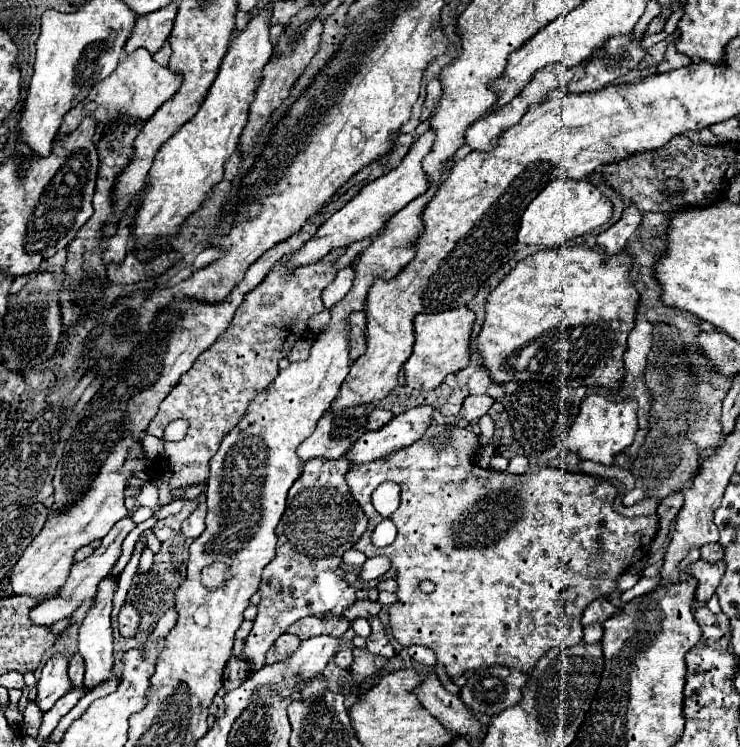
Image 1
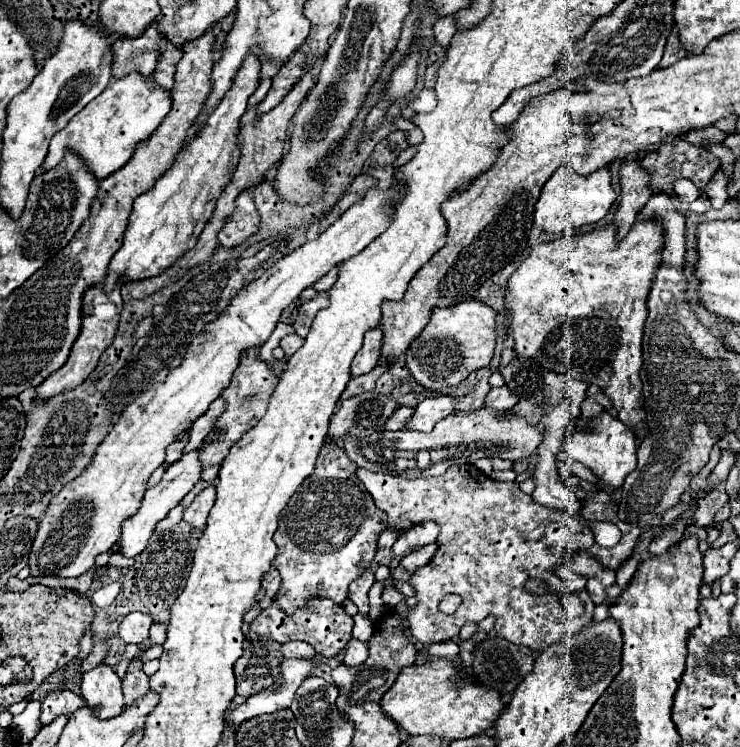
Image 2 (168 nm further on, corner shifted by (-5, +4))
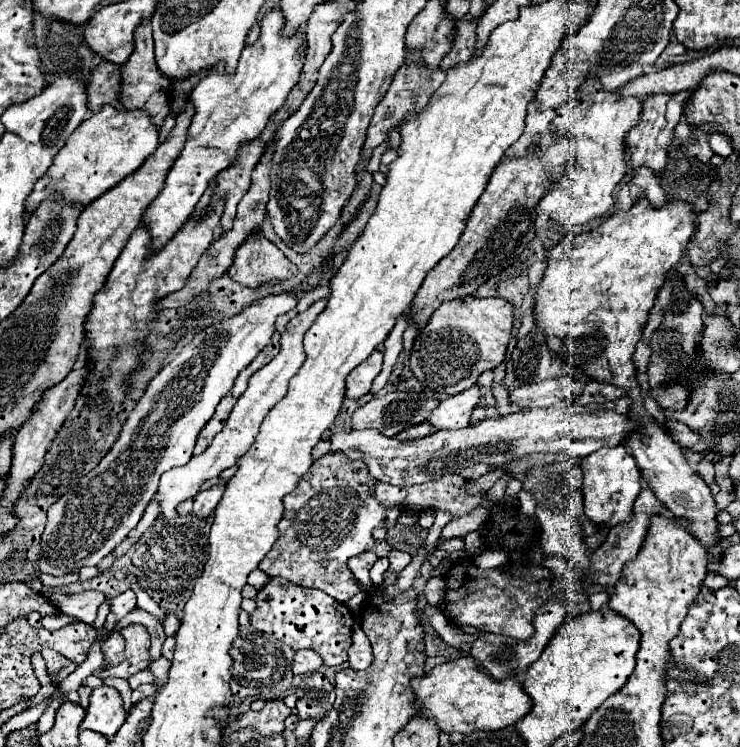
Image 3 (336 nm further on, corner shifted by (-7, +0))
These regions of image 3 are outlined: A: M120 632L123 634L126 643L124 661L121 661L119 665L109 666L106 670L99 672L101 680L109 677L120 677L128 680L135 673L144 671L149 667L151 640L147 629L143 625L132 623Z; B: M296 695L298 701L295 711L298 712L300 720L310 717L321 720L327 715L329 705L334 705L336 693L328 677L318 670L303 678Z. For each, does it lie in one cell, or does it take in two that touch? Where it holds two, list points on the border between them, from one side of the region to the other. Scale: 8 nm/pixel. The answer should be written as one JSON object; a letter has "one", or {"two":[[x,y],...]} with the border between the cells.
{"A":"one","B":"one"}

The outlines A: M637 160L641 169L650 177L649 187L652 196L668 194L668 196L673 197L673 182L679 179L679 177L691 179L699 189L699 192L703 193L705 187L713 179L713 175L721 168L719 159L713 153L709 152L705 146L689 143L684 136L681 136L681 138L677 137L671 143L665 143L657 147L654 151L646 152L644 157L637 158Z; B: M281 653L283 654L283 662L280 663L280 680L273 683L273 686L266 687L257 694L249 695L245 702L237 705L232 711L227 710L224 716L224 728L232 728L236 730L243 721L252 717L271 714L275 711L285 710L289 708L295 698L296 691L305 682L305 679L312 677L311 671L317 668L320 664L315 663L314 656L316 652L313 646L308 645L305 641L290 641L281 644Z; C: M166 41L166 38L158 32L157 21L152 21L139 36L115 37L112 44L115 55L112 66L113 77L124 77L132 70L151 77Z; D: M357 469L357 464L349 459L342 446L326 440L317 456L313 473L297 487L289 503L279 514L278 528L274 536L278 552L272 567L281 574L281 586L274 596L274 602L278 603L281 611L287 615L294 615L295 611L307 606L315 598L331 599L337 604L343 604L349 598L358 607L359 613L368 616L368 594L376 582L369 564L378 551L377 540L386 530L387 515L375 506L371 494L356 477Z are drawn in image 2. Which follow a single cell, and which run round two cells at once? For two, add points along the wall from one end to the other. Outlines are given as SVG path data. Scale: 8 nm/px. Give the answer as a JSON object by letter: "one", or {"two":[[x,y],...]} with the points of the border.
{"A":"one","B":{"two":[[283,658],[298,658],[313,658]]},"C":"one","D":{"two":[[368,568],[348,586],[348,597]]}}

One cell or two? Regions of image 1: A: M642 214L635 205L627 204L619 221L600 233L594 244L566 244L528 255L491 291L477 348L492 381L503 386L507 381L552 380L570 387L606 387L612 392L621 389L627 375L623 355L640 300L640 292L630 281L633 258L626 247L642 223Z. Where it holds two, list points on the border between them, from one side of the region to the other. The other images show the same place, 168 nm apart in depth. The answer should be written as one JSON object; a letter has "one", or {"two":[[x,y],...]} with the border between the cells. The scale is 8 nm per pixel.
{"A":{"two":[[595,243],[601,246],[608,256],[625,249]]}}

